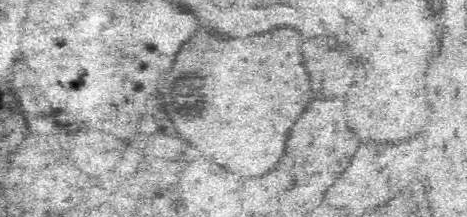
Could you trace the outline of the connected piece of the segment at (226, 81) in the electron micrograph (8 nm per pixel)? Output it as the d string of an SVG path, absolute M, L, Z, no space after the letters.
M272 28L230 42L206 44L204 38L192 38L188 46L176 54L174 66L166 76L166 88L155 103L154 122L186 140L189 147L198 148L204 158L214 160L240 178L266 174L282 156L282 146L294 122L314 100L306 68L302 66L302 42L304 38L290 28Z

